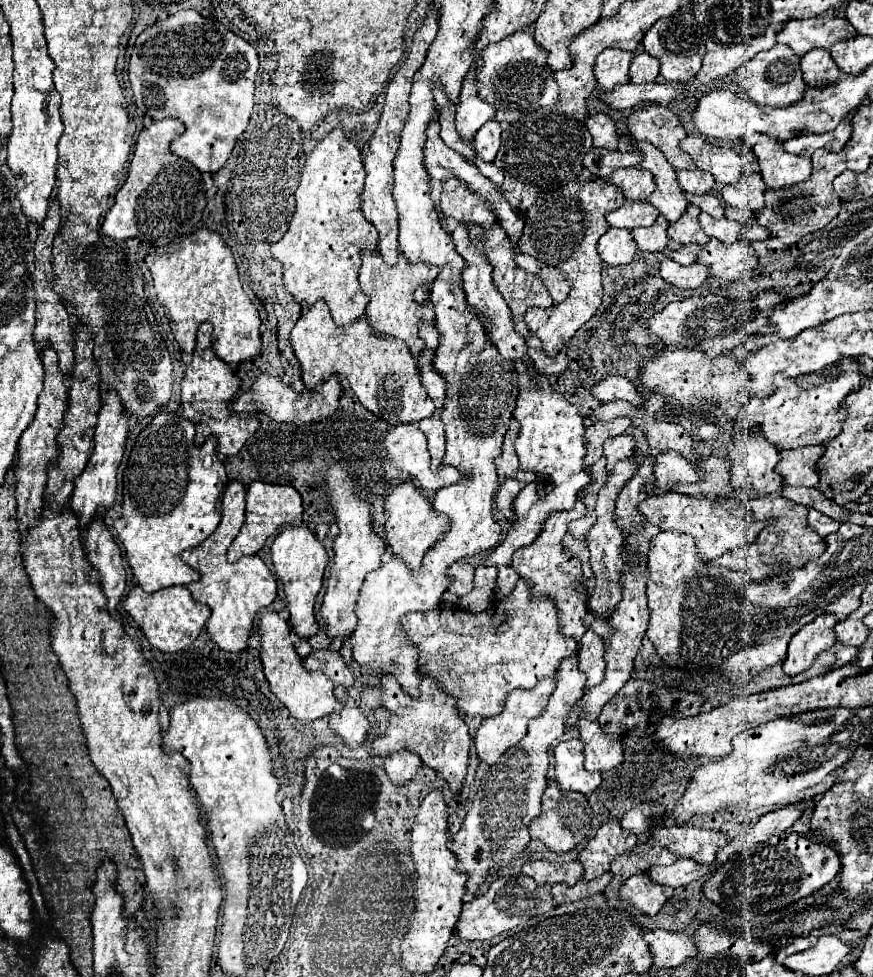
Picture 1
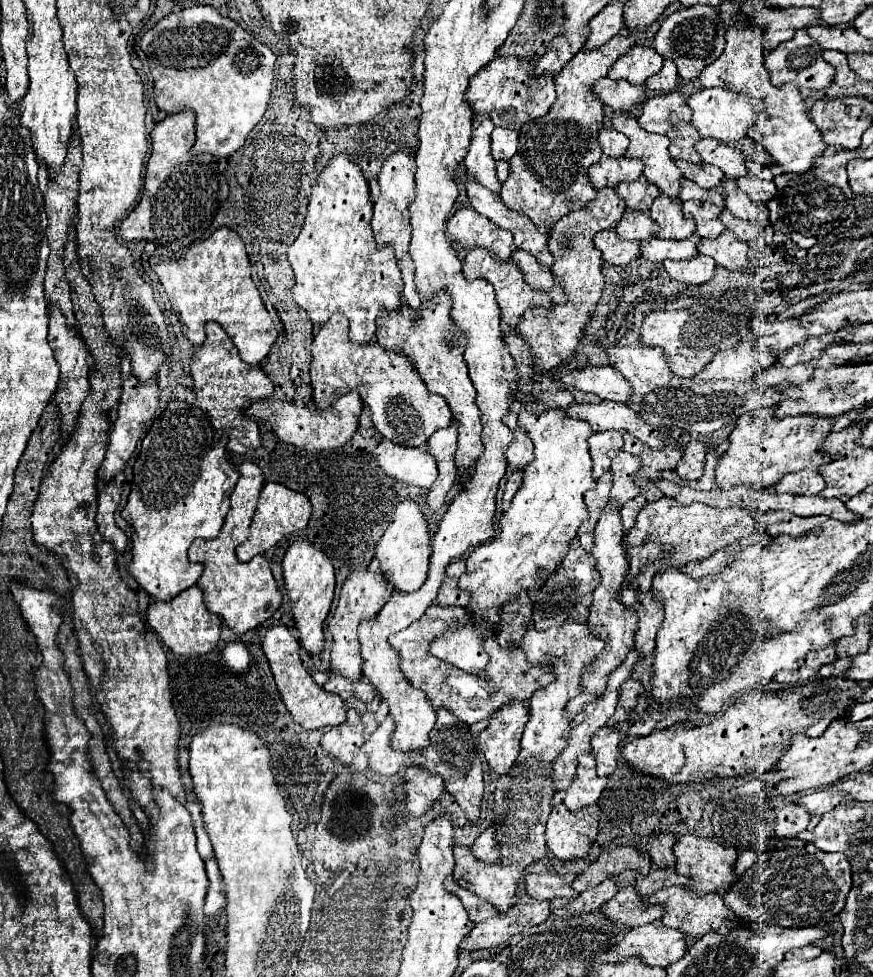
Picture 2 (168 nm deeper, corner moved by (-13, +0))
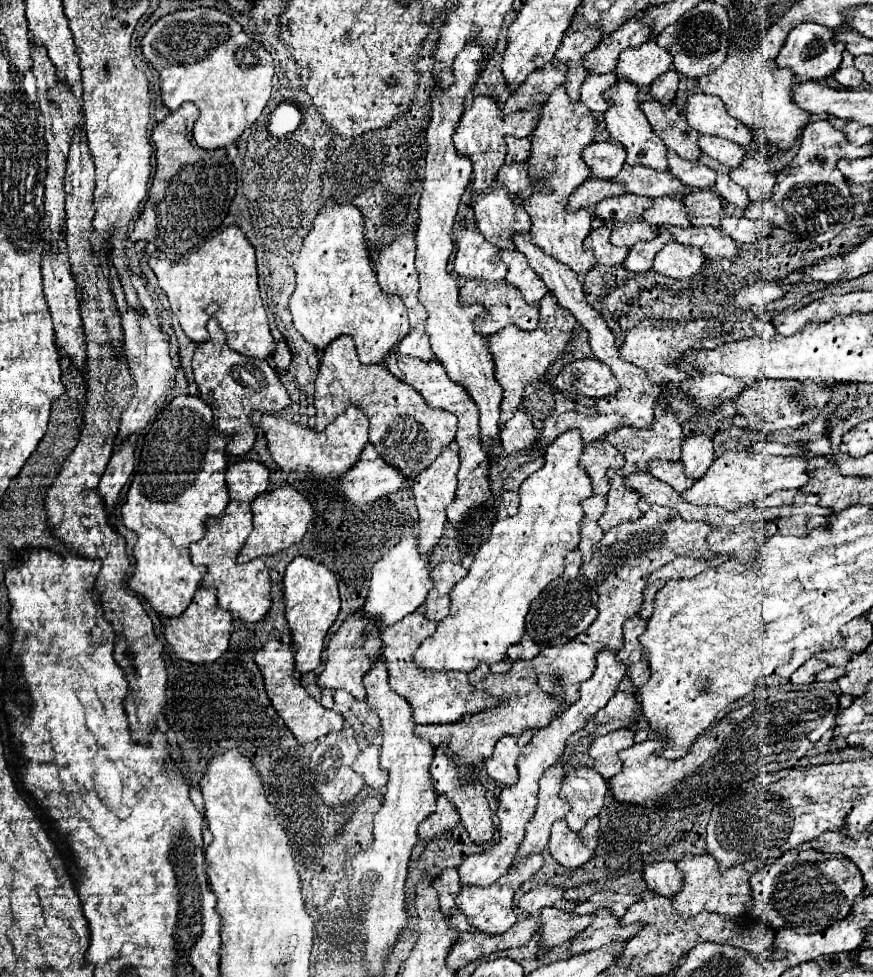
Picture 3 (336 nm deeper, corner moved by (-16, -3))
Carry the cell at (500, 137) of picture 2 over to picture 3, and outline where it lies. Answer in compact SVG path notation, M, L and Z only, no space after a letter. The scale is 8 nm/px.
M508 136L506 140L506 148L508 148L508 154L506 154L506 162L512 164L512 162L524 162L528 160L530 156L530 138L512 138Z

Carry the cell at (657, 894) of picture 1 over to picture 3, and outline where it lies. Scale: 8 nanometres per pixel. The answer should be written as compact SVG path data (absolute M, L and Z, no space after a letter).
M600 908L600 910L596 910L592 924L570 942L568 952L572 956L576 956L576 954L598 950L612 942L626 942L638 932L638 928L640 928L640 924L620 926L618 918L612 916L612 912L608 908Z

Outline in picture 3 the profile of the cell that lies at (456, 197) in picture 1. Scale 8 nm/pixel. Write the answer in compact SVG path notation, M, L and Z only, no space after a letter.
M458 230L456 232L458 250L454 256L452 270L470 280L486 280L486 282L500 282L504 280L508 268L498 256L498 248L480 236L476 230Z

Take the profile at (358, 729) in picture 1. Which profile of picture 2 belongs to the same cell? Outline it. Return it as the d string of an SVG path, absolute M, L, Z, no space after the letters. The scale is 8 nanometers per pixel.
M351 715L347 717L345 723L327 729L321 739L321 747L325 749L325 753L331 753L343 765L349 765L359 771L367 767L367 753L361 749L363 743L365 743L363 721L359 717L351 719Z

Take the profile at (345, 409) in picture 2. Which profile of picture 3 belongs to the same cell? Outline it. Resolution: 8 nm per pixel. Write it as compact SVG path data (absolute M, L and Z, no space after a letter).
M348 408L330 426L326 426L324 432L312 432L312 428L304 428L264 412L254 412L252 422L264 430L268 450L282 472L312 472L336 478L356 464L364 446L368 444L368 418L360 412L360 408Z

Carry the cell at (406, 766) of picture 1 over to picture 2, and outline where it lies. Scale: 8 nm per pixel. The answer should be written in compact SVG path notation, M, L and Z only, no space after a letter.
M409 765L403 771L403 779L407 791L405 803L413 817L421 817L433 805L433 801L439 799L439 793L445 789L439 775L419 769L417 765Z

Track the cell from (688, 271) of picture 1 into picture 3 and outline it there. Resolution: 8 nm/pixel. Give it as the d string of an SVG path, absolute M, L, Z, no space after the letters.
M668 242L654 256L654 270L670 278L690 278L704 264L704 254L696 246Z

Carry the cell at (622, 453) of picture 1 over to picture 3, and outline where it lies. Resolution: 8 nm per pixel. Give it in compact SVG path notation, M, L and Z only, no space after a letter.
M616 476L612 486L610 486L610 492L608 492L608 498L606 498L606 510L604 514L600 516L598 520L598 526L608 532L610 528L622 524L622 522L628 522L628 520L638 520L642 516L642 512L638 510L638 502L640 502L640 496L636 496L636 492L628 492L622 484L622 476Z

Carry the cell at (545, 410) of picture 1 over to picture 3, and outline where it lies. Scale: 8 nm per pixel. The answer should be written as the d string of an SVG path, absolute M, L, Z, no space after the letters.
M576 430L560 434L546 450L546 464L530 474L520 486L520 512L512 518L496 520L486 544L478 548L474 554L474 562L464 580L460 580L450 592L450 612L438 622L438 628L432 638L426 638L420 648L414 652L412 660L420 670L458 670L472 672L478 664L496 664L504 660L508 646L518 644L524 634L524 618L532 600L564 572L564 556L578 546L580 540L580 520L582 508L580 502L592 496L592 482L588 474L578 466L580 452L584 450L584 442Z

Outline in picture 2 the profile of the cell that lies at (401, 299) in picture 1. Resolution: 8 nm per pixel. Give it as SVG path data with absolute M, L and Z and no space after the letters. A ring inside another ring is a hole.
M441 289L433 293L431 299L423 299L419 315L413 315L413 309L407 305L405 297L401 297L399 309L383 311L377 317L377 341L385 349L405 353L413 361L427 389L441 395L451 407L453 417L459 421L459 449L457 449L455 465L457 465L457 473L461 473L461 469L469 469L469 465L473 465L473 461L483 453L483 445L479 439L481 423L479 423L479 409L475 405L475 389L467 375L467 365L461 357L467 345L467 339L453 325L451 305L453 305L451 295L445 293L445 289ZM455 335L459 339L453 341L451 337Z

